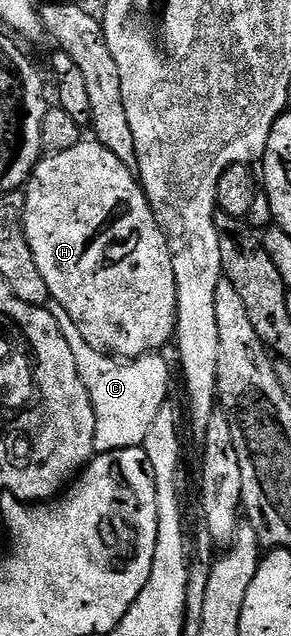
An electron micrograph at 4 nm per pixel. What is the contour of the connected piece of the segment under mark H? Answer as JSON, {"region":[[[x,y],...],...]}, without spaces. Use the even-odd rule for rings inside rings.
{"region":[[[83,138],[79,144],[72,146],[72,150],[43,155],[35,164],[29,180],[26,181],[24,191],[26,201],[22,211],[22,225],[28,238],[28,246],[36,258],[36,266],[40,269],[40,278],[44,278],[44,286],[48,286],[51,301],[64,306],[68,318],[72,318],[76,330],[80,330],[84,342],[92,346],[92,350],[115,358],[133,358],[161,353],[163,351],[161,348],[173,341],[174,327],[178,321],[176,270],[172,270],[172,254],[168,250],[166,235],[162,233],[162,227],[158,224],[158,219],[154,217],[146,191],[142,189],[136,173],[128,170],[128,166],[124,166],[124,162],[120,162],[120,158],[112,154],[112,150],[108,150],[97,140]]]}

